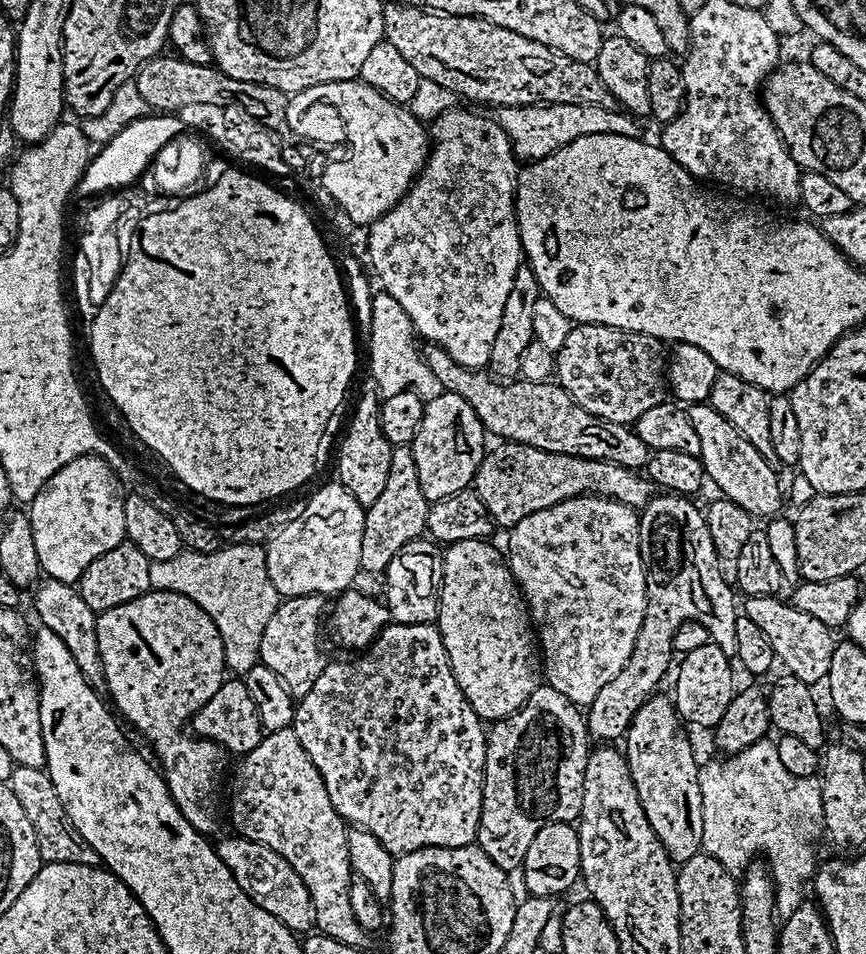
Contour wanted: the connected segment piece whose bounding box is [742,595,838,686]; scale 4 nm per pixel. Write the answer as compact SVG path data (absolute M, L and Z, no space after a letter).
M754 596L745 599L742 604L743 615L750 618L761 628L762 634L770 638L770 646L774 646L777 661L785 664L787 671L797 676L802 682L816 686L818 682L827 681L830 660L838 643L833 629L827 628L818 618L810 618L810 614L802 614L787 599L780 600L775 596Z

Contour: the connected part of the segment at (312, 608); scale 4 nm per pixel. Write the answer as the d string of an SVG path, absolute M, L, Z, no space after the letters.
M289 596L270 614L266 630L262 630L259 663L270 666L286 686L292 697L310 694L318 674L322 674L326 657L320 649L320 615L326 612L326 600L322 596Z

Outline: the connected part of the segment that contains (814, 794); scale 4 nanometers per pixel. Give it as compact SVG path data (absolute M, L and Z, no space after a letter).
M771 739L754 742L746 750L729 755L724 760L712 760L700 770L702 790L702 850L707 856L718 858L722 866L733 874L743 873L753 863L759 852L764 852L767 867L772 874L772 884L776 887L776 914L781 921L790 918L798 906L805 903L804 887L816 875L816 839L822 836L822 790L820 776L798 778L782 766L778 750Z

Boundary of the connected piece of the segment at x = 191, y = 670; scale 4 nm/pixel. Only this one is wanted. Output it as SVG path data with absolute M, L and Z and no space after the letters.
M150 590L122 606L114 606L114 610L99 613L96 620L98 653L105 668L106 692L112 695L114 708L116 703L115 711L121 717L124 715L152 743L160 759L159 767L168 783L172 801L188 819L190 826L194 826L201 834L209 834L215 830L216 815L220 812L220 783L224 780L226 752L212 740L205 740L187 731L184 733L183 728L202 706L206 706L206 702L210 702L210 698L214 698L226 679L222 637L206 610L177 592Z

